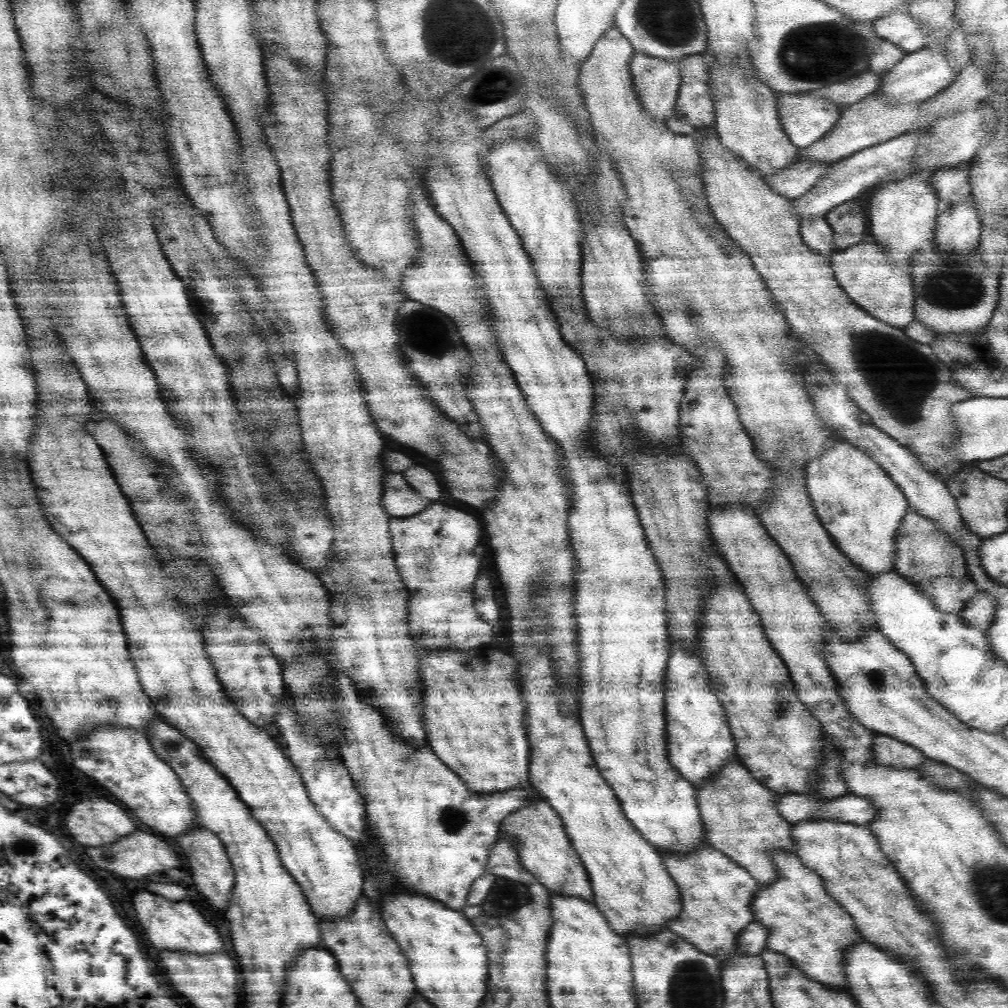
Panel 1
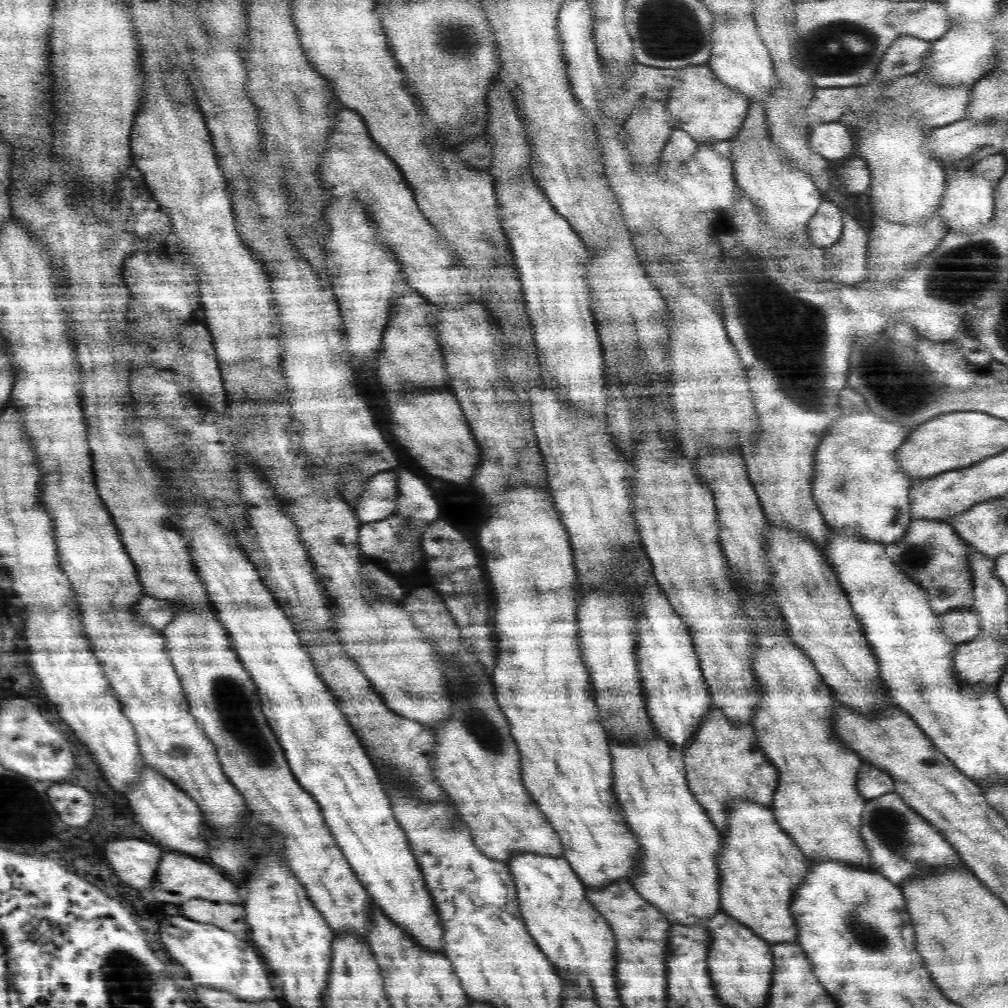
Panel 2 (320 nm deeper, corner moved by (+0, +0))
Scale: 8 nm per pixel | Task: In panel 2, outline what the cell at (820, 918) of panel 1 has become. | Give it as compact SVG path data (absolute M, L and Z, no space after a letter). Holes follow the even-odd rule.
M750 801L742 806L734 806L734 822L730 822L730 838L722 838L720 854L721 908L742 922L755 936L767 944L796 943L798 930L792 919L789 904L795 888L806 878L807 860L802 850L790 836L783 832L775 821L771 808L750 806ZM726 868L726 872L724 872ZM726 874L726 880L724 880Z

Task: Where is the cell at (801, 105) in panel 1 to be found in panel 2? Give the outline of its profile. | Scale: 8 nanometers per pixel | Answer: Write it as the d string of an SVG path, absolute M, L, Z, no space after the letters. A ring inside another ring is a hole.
M838 122L810 123L808 130L809 148L821 154L831 164L851 158L858 144L855 130Z

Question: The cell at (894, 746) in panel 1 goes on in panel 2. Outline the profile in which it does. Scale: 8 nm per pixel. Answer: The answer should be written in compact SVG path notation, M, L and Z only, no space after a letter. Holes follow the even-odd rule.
M864 761L857 776L858 793L866 800L895 791L894 780L889 773L874 763Z

